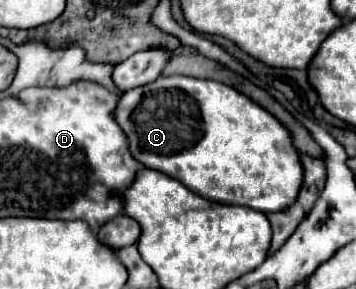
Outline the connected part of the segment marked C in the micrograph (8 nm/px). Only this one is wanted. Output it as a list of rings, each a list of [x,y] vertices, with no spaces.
[[[159,76],[151,84],[123,92],[113,116],[125,132],[135,160],[139,160],[145,168],[159,170],[179,180],[183,186],[207,200],[247,206],[263,214],[285,210],[291,202],[295,202],[303,166],[291,142],[291,134],[287,134],[287,128],[277,118],[271,118],[267,110],[255,106],[251,98],[231,90],[229,86],[187,76]]]

